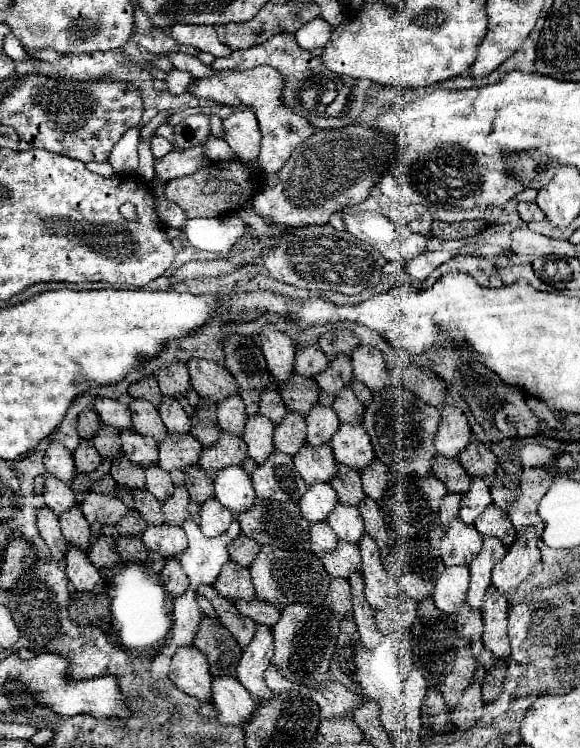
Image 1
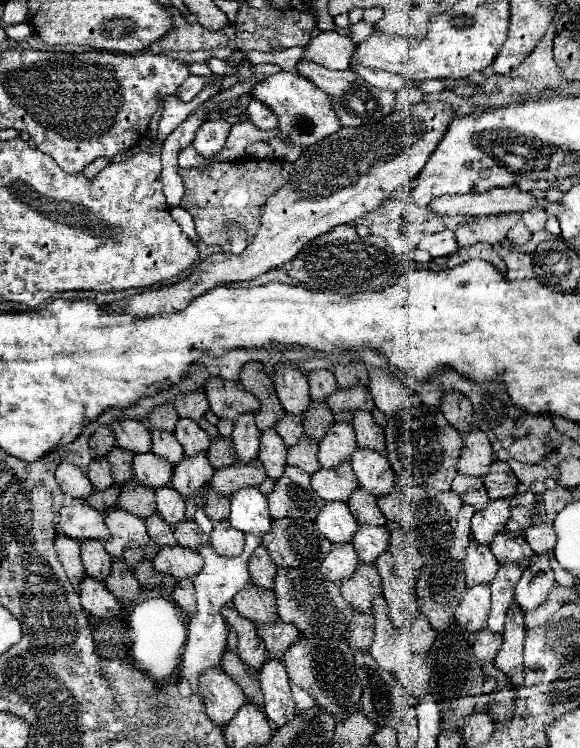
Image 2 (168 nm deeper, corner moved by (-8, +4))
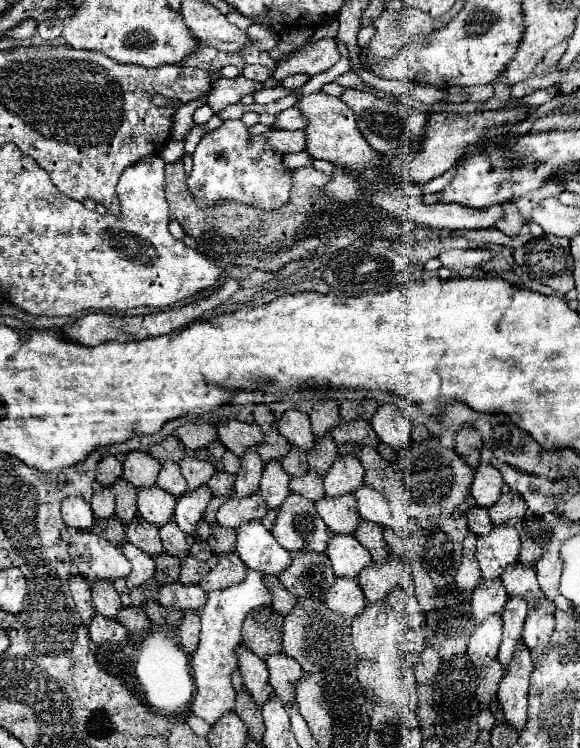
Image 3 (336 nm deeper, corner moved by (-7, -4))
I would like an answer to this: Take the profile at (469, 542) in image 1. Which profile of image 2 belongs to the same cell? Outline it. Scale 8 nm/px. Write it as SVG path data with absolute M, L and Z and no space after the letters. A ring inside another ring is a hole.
M475 540L469 542L467 546L467 556L463 560L465 566L465 576L467 576L467 584L475 586L475 584L489 584L497 572L499 562L495 560L493 552L489 546L485 544L475 544Z

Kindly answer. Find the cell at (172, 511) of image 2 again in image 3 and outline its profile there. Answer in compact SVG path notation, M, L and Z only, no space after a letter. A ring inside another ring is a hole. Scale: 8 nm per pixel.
M168 522L160 528L160 538L164 544L164 552L170 556L176 556L180 560L184 560L190 554L190 546L186 542L186 536L180 532L178 524Z

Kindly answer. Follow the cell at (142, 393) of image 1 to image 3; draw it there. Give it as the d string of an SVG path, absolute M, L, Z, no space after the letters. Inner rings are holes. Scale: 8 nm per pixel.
M168 436L162 444L150 446L148 454L154 456L160 464L164 464L164 462L176 462L178 464L182 460L182 456L186 456L186 448L178 438Z

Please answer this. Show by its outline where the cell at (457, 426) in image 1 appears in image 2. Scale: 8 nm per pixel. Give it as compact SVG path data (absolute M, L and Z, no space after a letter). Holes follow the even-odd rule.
M473 428L467 436L463 436L463 448L457 462L459 472L469 476L485 476L491 462L493 450L487 440L487 434L479 428Z

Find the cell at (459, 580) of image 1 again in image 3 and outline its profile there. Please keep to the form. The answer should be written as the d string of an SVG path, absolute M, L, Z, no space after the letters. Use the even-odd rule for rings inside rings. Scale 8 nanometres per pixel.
M492 616L484 624L476 626L476 632L468 644L468 656L476 666L486 666L498 656L498 644L502 640L502 618Z

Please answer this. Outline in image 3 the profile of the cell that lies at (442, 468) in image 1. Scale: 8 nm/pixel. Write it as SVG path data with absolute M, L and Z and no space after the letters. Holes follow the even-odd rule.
M480 506L472 508L472 510L468 510L466 518L468 518L470 532L474 532L476 536L484 536L492 530L492 522L490 522L490 516L488 516L486 508L480 508Z

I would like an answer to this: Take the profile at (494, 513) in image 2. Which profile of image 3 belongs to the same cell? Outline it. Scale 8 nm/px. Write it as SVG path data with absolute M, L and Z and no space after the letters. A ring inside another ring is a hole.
M496 526L488 536L478 536L476 558L484 580L500 578L508 566L518 564L520 536L514 526Z

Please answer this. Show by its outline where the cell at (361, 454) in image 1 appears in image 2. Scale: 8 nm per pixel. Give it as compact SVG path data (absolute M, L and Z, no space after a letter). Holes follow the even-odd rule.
M357 448L357 452L351 454L349 464L359 478L359 484L373 496L383 496L393 490L393 470L381 452Z

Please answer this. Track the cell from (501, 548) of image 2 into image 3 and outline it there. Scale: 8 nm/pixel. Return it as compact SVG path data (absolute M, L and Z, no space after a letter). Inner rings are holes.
M522 564L510 566L510 568L506 568L506 572L502 574L500 580L502 580L508 596L522 596L528 602L528 606L538 606L544 600L544 594L538 586L534 568L524 568Z

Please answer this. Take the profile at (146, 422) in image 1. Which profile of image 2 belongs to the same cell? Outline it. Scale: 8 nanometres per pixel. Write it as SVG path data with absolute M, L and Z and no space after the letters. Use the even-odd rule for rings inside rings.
M151 432L151 450L157 456L167 458L171 464L177 464L183 458L183 448L173 432Z

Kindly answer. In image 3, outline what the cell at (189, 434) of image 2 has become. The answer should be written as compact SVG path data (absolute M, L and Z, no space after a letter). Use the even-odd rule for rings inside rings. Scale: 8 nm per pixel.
M186 456L186 458L180 462L180 470L182 470L182 476L184 476L186 482L188 482L188 490L206 486L206 482L208 482L208 480L212 478L212 474L214 474L212 462L198 460L198 458L194 458L194 456Z

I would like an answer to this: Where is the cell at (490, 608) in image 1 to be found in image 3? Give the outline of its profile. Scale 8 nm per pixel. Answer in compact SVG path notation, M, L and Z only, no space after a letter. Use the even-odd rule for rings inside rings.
M520 642L514 652L510 668L500 680L500 690L498 690L498 702L502 706L506 724L510 724L516 732L526 728L526 720L528 720L530 672L532 672L530 650Z

